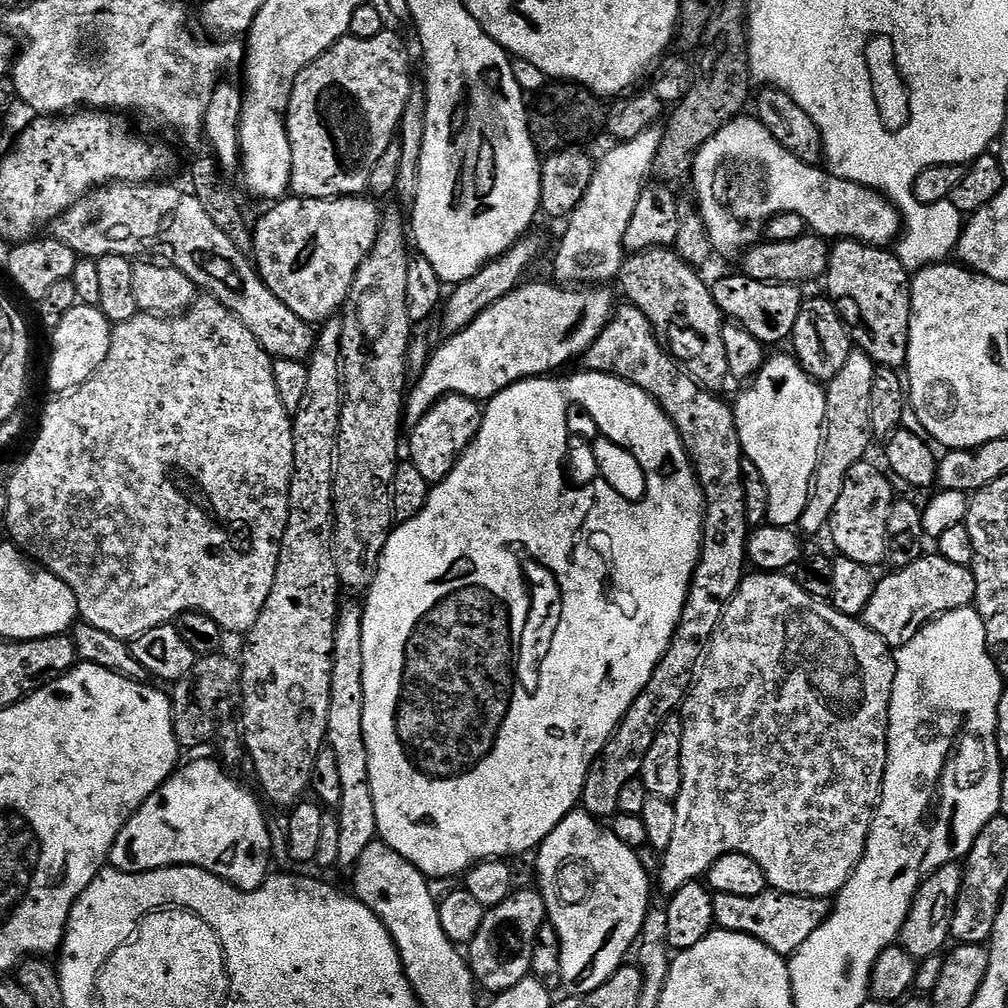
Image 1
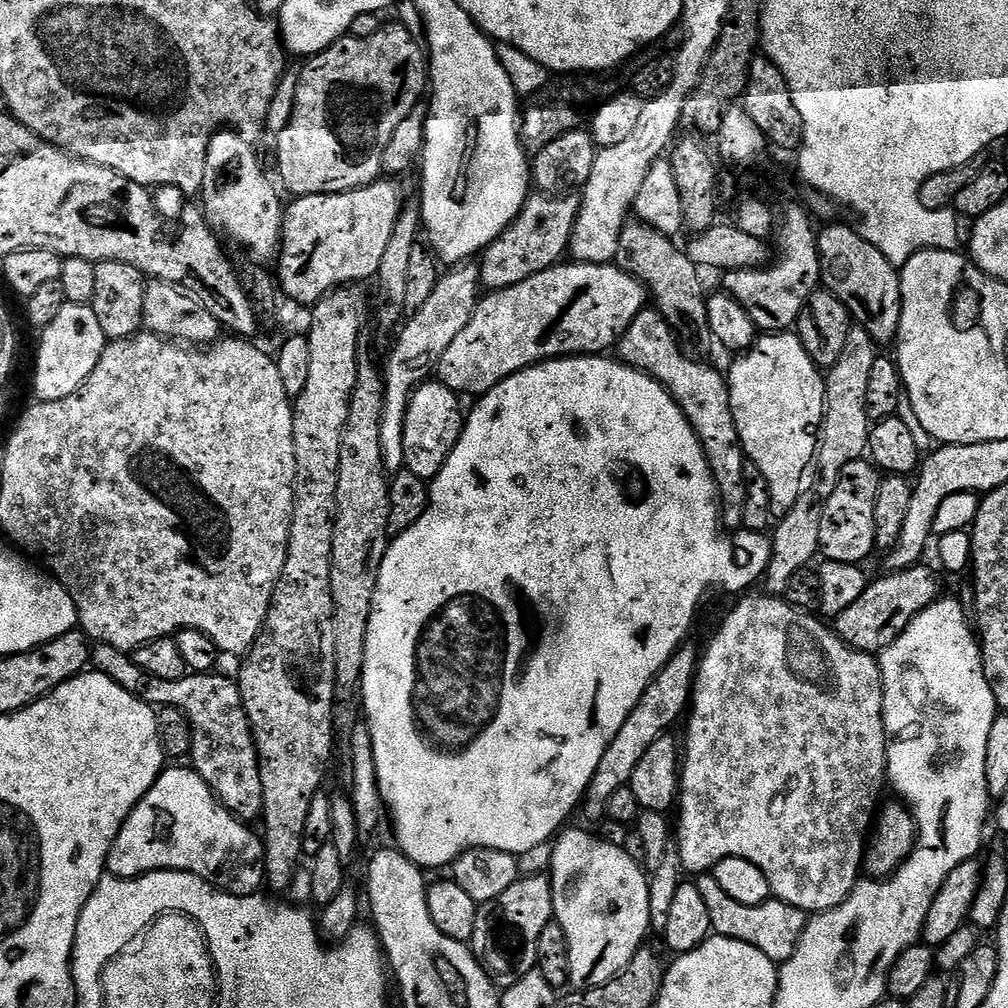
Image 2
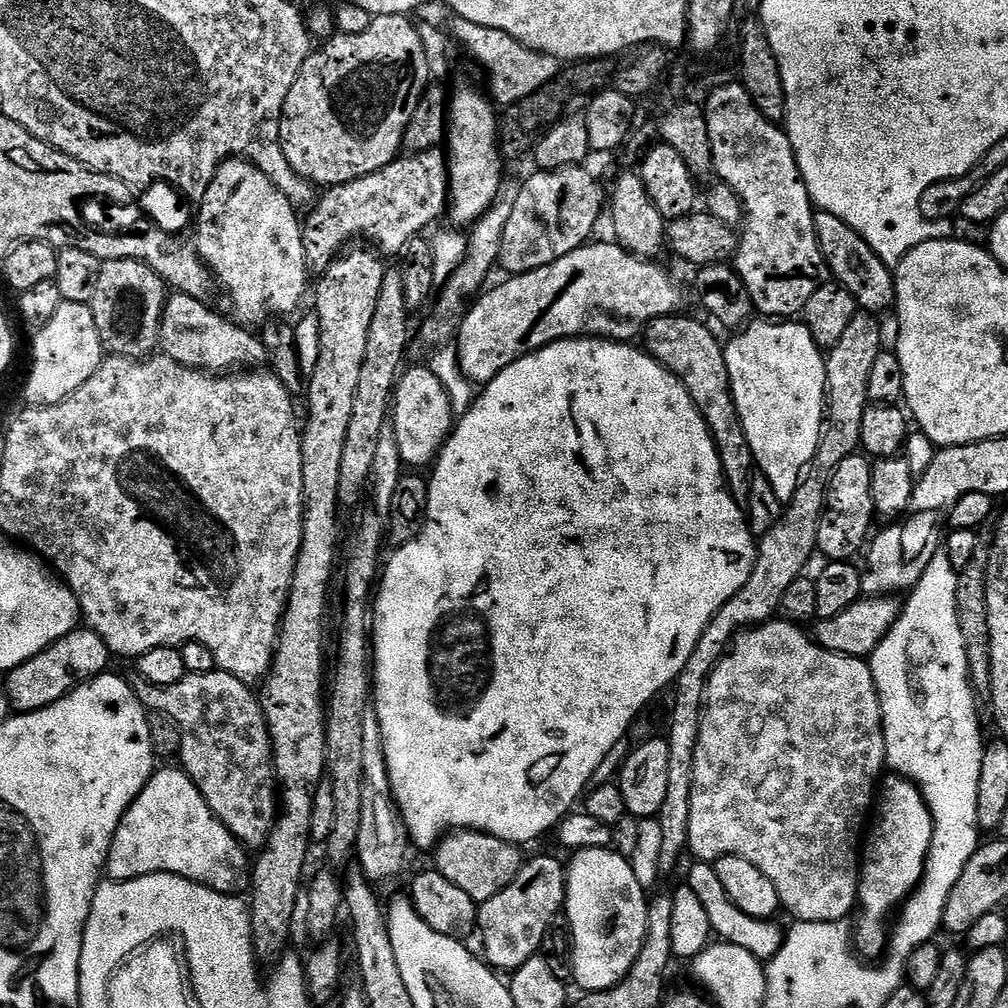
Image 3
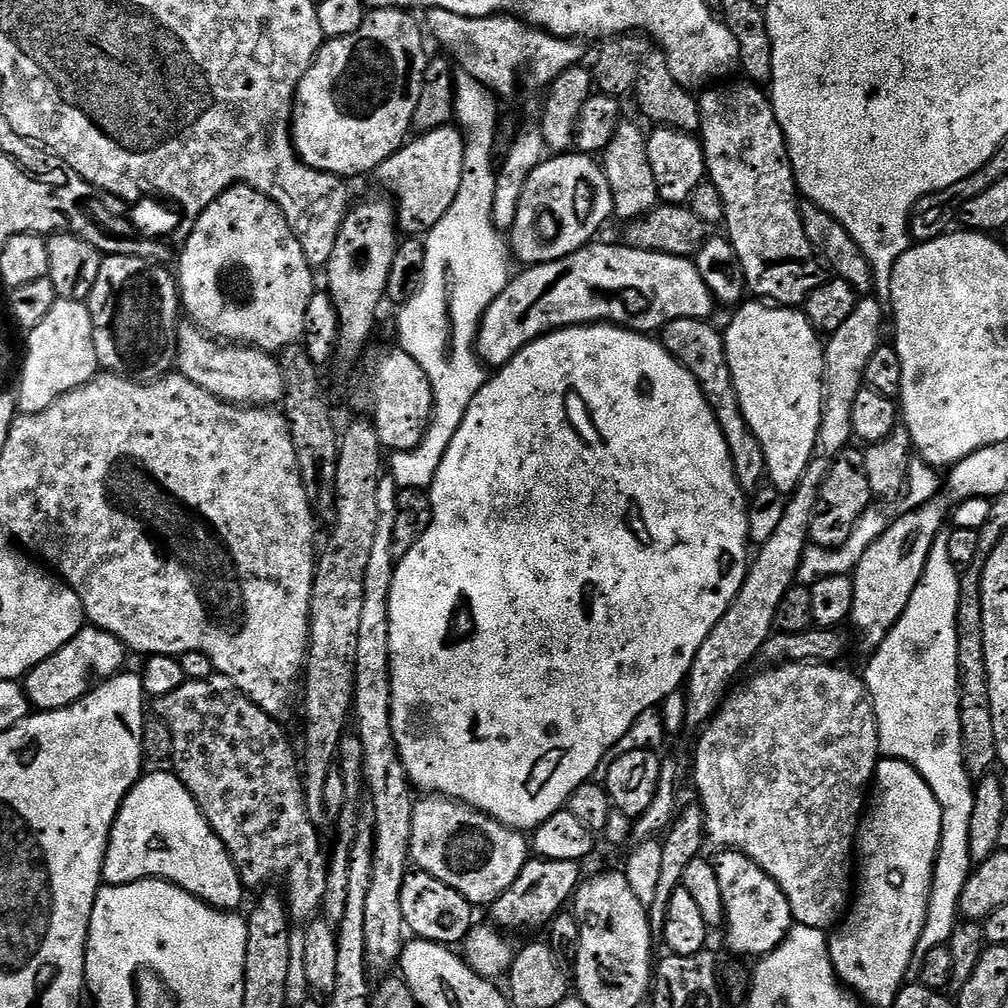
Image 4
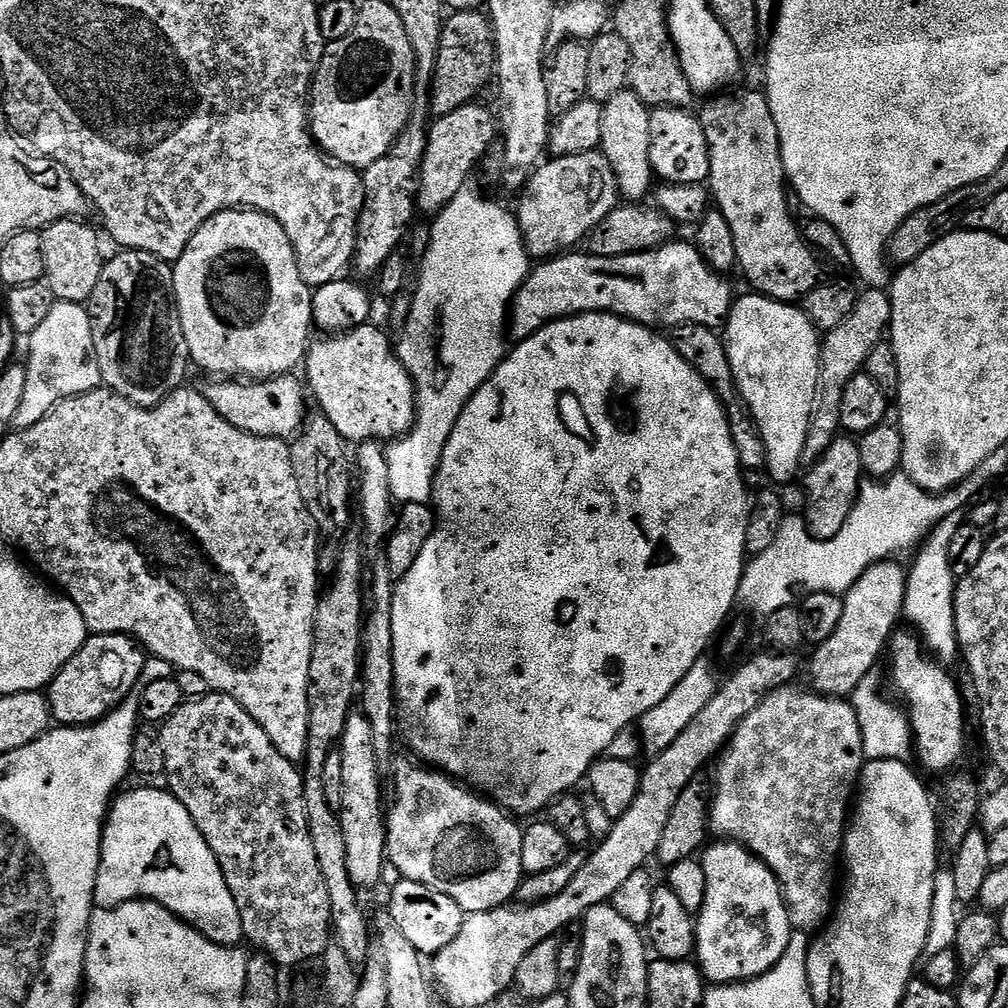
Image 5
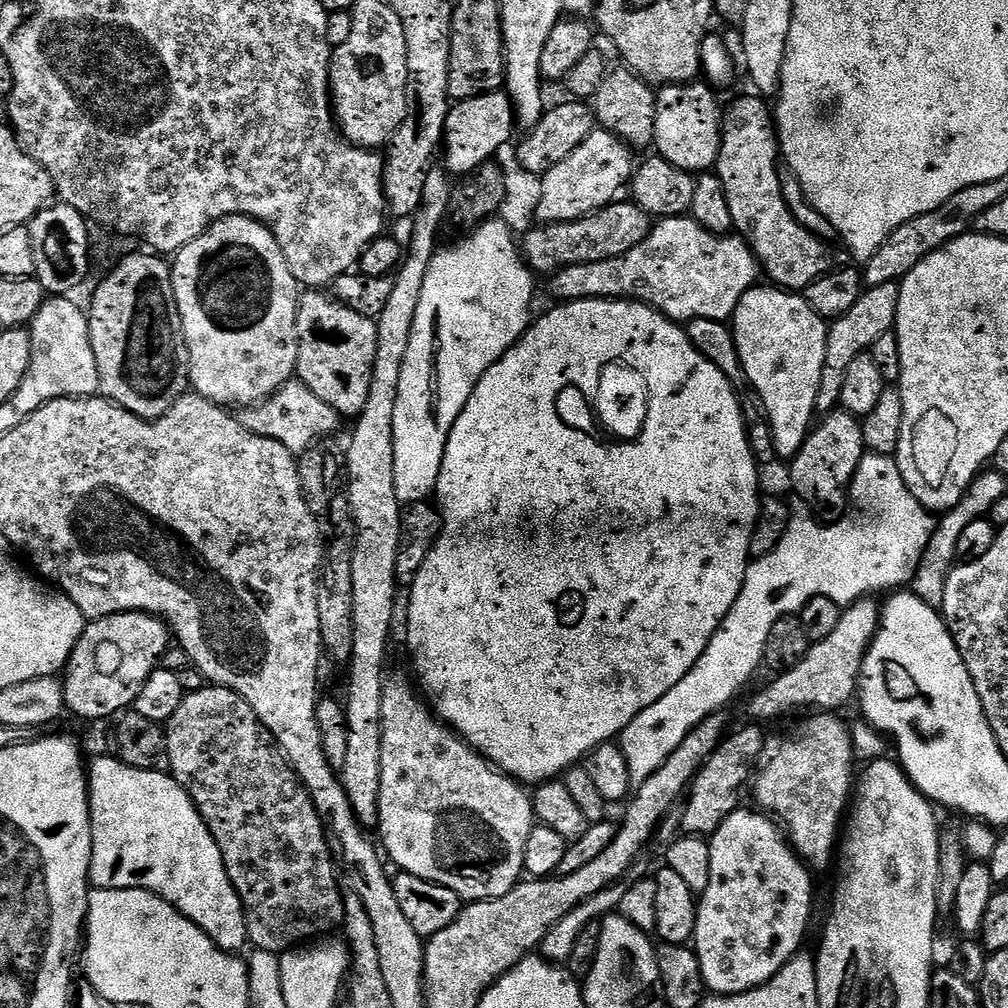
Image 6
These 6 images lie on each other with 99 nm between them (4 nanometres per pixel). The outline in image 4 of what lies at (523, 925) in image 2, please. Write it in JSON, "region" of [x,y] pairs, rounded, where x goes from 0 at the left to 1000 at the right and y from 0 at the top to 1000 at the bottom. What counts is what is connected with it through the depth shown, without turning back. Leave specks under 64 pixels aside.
{"region":[[[525,851],[518,859],[514,871],[510,871],[510,875],[506,875],[506,883],[499,885],[486,898],[487,916],[504,927],[524,925],[527,921],[538,920],[539,922],[546,918],[563,898],[560,896],[563,893],[564,896],[568,892],[571,882],[575,880],[577,876],[575,861],[576,858],[569,853]]]}

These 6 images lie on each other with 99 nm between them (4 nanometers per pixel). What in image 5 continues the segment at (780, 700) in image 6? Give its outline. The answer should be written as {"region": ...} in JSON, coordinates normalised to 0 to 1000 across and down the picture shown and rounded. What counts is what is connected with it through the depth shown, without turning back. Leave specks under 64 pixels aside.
{"region":[[[889,554],[872,556],[870,560],[865,560],[847,577],[845,584],[837,591],[837,608],[835,617],[831,617],[831,625],[822,635],[816,635],[809,644],[806,651],[806,675],[811,684],[820,690],[830,692],[841,692],[849,686],[849,682],[870,662],[869,658],[873,655],[873,650],[878,650],[887,628],[890,626],[889,618],[895,615],[898,610],[897,595],[900,593],[902,568],[899,563],[893,561],[894,557]]]}

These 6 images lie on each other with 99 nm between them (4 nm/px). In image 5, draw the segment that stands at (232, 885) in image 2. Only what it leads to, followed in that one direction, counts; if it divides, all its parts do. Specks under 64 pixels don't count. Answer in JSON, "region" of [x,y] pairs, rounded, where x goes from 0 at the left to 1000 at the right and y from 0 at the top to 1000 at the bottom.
{"region":[[[131,782],[128,786],[121,786],[111,794],[103,814],[103,830],[99,836],[99,858],[95,872],[96,886],[115,885],[118,881],[139,877],[159,865],[160,871],[163,872],[164,883],[181,900],[188,901],[196,912],[203,913],[214,921],[235,920],[238,917],[240,904],[238,896],[230,886],[226,872],[222,870],[214,844],[206,838],[206,832],[199,827],[186,797],[163,782]]]}

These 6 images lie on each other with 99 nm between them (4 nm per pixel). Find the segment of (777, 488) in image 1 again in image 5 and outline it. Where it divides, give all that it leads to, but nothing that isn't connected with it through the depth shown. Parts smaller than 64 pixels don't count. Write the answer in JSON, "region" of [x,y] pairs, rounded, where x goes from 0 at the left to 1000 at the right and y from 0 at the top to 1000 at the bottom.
{"region":[[[745,292],[729,299],[716,325],[726,374],[758,438],[760,464],[770,476],[786,472],[799,455],[798,443],[813,388],[815,333],[797,305]]]}

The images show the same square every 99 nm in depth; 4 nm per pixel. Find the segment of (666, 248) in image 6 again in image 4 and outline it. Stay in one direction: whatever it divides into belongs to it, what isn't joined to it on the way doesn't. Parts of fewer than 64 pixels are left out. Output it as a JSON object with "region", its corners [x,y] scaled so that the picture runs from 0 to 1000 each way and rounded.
{"region":[[[615,240],[595,241],[585,241],[557,258],[521,265],[517,274],[509,273],[505,277],[498,292],[494,292],[494,296],[490,296],[488,303],[480,309],[476,328],[472,331],[472,352],[485,366],[499,365],[521,343],[529,341],[536,333],[554,328],[555,325],[605,321],[613,325],[623,325],[626,329],[651,331],[666,317],[702,317],[705,314],[706,306],[708,307],[706,293],[700,280],[696,280],[696,272],[692,272],[689,261],[684,255],[642,250],[624,246]]]}

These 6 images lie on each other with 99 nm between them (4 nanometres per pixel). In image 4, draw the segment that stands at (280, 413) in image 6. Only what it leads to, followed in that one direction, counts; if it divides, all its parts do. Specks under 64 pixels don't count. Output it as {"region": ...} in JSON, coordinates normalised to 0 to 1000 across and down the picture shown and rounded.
{"region":[[[189,319],[180,320],[175,326],[173,340],[173,361],[178,372],[210,393],[235,403],[274,403],[281,398],[281,368],[273,352],[261,349],[259,345],[223,343]]]}

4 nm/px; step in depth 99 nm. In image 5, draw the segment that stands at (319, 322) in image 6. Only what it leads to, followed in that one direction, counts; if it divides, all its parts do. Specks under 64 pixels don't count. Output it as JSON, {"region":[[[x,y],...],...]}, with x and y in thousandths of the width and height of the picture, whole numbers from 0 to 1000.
{"region":[[[366,319],[340,331],[329,331],[324,335],[317,335],[321,337],[315,338],[314,341],[313,338],[313,340],[307,344],[306,352],[300,361],[301,368],[306,368],[306,377],[304,376],[305,384],[308,386],[309,392],[310,389],[313,392],[313,397],[317,400],[317,403],[315,403],[316,408],[324,413],[325,417],[330,420],[331,426],[335,427],[335,431],[337,431],[343,438],[349,438],[349,437],[353,437],[352,438],[360,438],[368,436],[378,438],[389,438],[398,433],[402,433],[413,419],[413,378],[410,377],[408,371],[406,371],[405,364],[397,358],[390,338],[388,341],[388,339],[385,338],[384,331],[381,330],[379,326],[372,325],[371,322],[372,320]]]}

